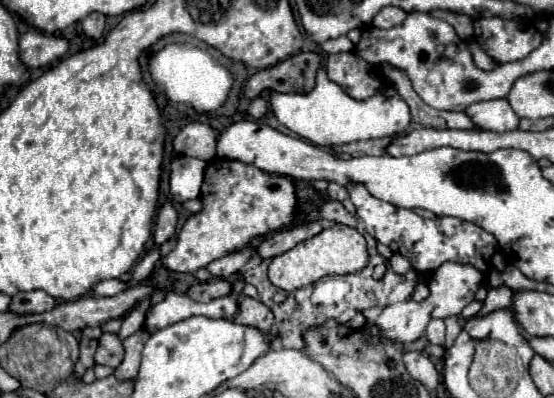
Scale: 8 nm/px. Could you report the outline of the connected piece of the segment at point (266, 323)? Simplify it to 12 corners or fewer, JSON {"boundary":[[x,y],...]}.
{"boundary":[[242,297],[234,321],[272,331],[274,315],[262,301]]}

